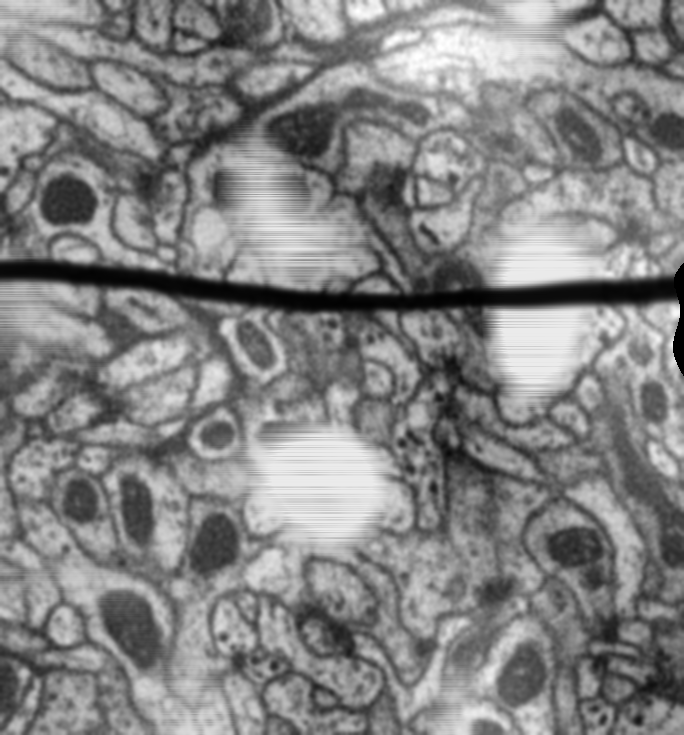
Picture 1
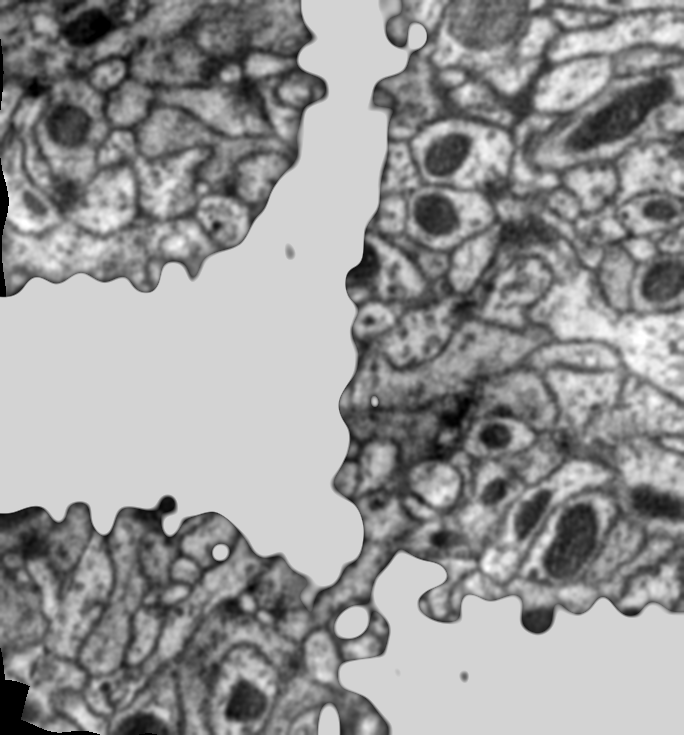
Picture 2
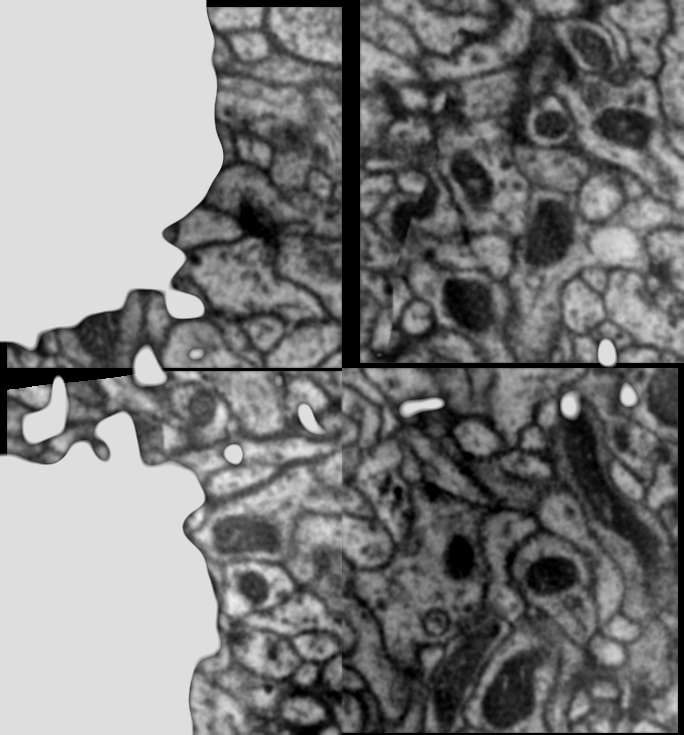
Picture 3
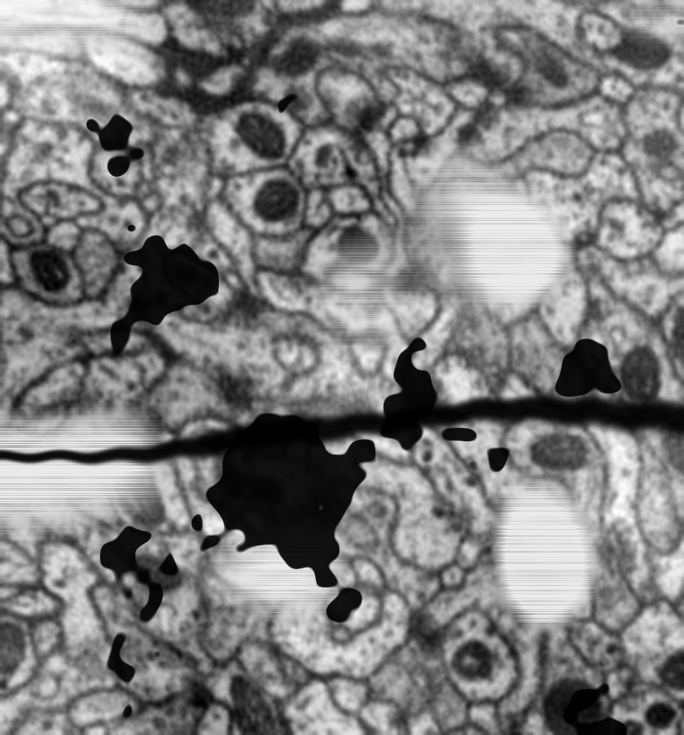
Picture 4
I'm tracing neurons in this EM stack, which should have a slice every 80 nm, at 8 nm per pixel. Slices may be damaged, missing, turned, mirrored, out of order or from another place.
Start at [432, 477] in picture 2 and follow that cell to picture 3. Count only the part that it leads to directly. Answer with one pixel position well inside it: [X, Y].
[602, 195]

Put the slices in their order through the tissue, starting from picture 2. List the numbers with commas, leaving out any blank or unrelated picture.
2, 4, 1, 3

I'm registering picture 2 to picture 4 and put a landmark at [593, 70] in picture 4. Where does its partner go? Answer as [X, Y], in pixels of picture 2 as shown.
[132, 48]

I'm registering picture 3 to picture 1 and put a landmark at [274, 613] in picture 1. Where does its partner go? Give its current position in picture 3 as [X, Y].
[619, 284]

